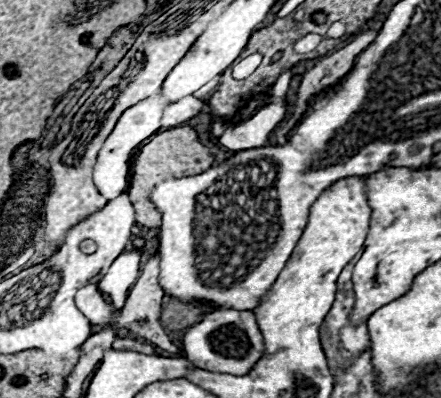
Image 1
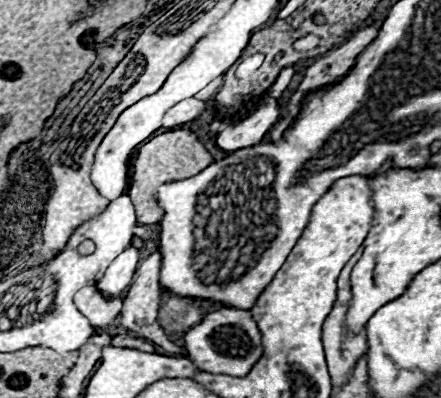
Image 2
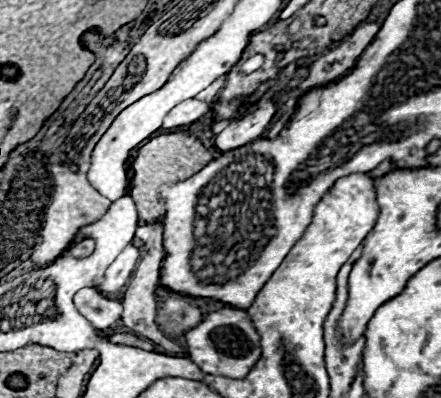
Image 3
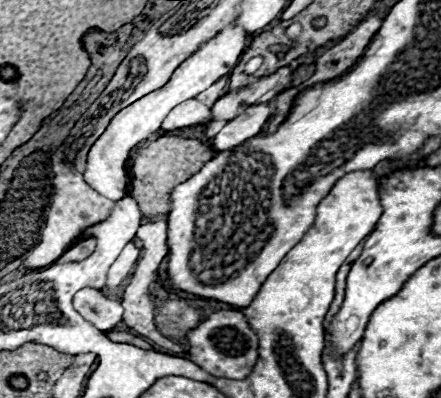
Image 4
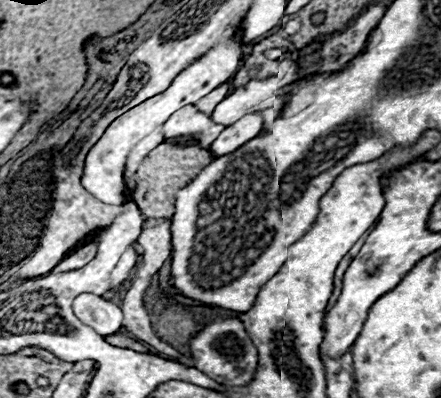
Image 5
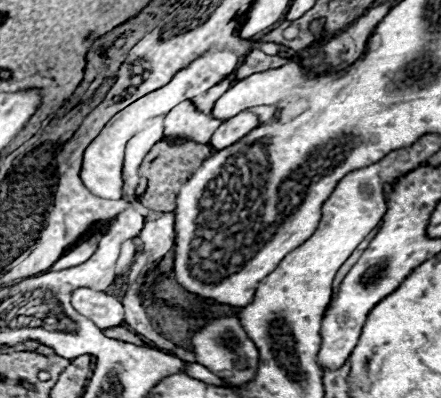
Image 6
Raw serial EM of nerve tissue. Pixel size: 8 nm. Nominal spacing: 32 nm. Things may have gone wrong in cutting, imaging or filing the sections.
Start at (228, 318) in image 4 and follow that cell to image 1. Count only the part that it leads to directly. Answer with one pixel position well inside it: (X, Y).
(225, 342)

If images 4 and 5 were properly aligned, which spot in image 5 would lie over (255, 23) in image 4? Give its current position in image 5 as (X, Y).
(255, 28)

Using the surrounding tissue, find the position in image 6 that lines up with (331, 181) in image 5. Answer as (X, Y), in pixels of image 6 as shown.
(331, 186)

